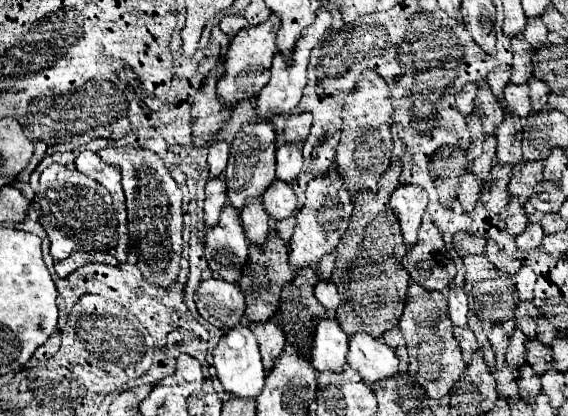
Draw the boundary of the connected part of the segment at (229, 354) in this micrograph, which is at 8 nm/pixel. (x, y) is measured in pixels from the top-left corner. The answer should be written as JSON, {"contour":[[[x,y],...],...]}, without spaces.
{"contour":[[[234,326],[232,330],[228,330],[222,340],[218,342],[218,346],[214,348],[214,368],[218,374],[220,384],[224,386],[224,392],[236,398],[256,398],[262,388],[264,388],[264,368],[262,368],[262,360],[260,360],[260,352],[258,352],[258,342],[254,338],[254,334],[250,332],[250,328],[246,326]]]}

